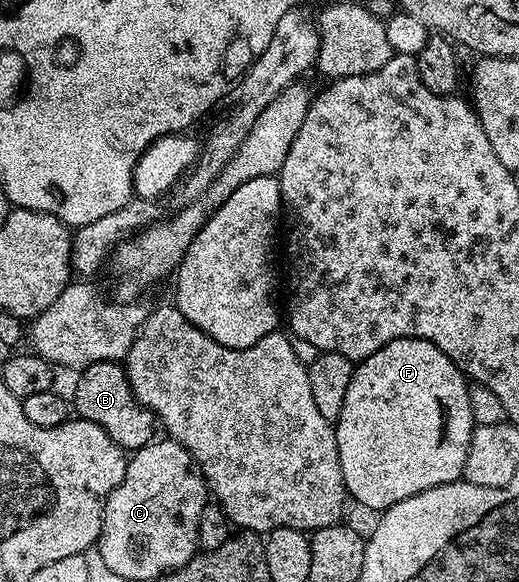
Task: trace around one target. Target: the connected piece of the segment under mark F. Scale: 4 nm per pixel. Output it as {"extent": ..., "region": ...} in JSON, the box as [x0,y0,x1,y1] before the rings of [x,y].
{"extent":[334,337,474,511],"region":[[[417,337],[394,339],[390,343],[386,343],[386,347],[374,351],[374,355],[370,355],[364,361],[359,362],[353,368],[350,385],[346,387],[346,399],[340,412],[340,418],[334,423],[338,459],[342,467],[342,479],[344,480],[347,496],[351,500],[353,497],[358,504],[365,505],[368,509],[383,511],[391,507],[394,503],[402,503],[402,499],[410,499],[430,487],[438,487],[451,481],[461,480],[464,475],[464,464],[466,463],[466,455],[468,454],[474,428],[472,412],[470,411],[468,386],[469,384],[466,382],[464,374],[460,372],[460,368],[440,348],[434,343],[423,341]]]}

